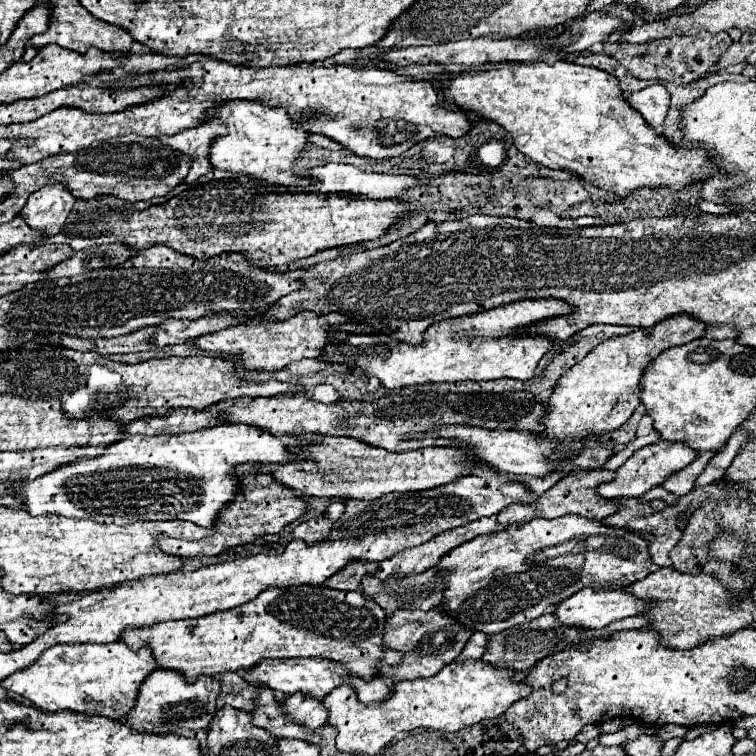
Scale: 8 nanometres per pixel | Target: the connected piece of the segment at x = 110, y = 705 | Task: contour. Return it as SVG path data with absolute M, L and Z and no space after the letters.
M105 643L105 645L55 645L45 651L35 665L13 673L1 681L1 687L9 693L17 693L41 711L79 711L87 715L105 715L109 719L123 719L131 705L135 703L135 693L147 673L155 671L155 659L149 649L139 653L131 651L125 643Z

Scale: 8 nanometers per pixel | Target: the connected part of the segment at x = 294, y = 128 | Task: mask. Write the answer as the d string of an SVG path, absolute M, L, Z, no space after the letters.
M223 101L207 111L207 117L223 121L227 135L215 137L209 149L213 169L255 175L269 185L297 186L300 176L294 171L295 157L307 145L307 131L289 119L281 107L267 107L259 101Z

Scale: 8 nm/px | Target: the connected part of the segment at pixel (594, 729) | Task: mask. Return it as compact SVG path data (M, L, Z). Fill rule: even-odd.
M592 723L583 727L583 729L576 735L575 739L578 742L587 744L590 740L598 737L601 732L601 724Z

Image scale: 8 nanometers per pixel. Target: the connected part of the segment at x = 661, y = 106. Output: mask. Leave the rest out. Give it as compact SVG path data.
M655 83L641 91L629 93L627 103L643 115L647 125L657 129L663 125L663 119L669 109L669 91L661 83Z

